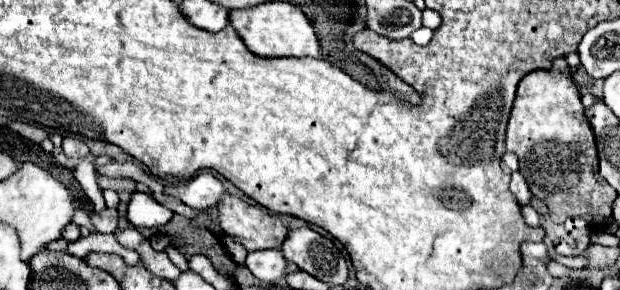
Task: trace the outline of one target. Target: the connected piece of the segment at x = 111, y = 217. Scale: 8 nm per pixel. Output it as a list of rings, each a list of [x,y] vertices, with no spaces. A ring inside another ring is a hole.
[[[107,208],[101,216],[95,212],[89,212],[89,216],[91,216],[97,232],[101,232],[101,234],[111,234],[117,228],[117,210]]]

